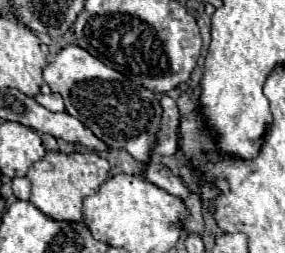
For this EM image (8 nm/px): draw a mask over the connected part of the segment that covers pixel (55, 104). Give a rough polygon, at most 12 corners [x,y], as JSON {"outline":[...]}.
{"outline":[[58,93],[34,97],[48,111],[64,111]]}

